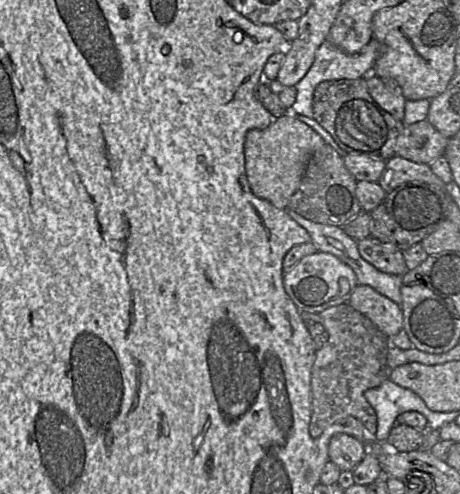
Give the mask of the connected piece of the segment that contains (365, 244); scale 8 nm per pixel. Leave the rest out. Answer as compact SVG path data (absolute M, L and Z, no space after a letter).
M368 237L357 241L360 255L378 270L403 276L406 271L406 264L402 251L382 244L378 240Z

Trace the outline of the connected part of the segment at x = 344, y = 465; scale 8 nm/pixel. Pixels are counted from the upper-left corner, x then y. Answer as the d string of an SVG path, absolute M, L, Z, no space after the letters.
M344 433L334 435L328 445L329 461L337 465L341 471L353 471L367 451L362 442Z

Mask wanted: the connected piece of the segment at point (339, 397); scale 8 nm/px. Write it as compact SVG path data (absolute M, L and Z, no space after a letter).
M348 303L327 308L319 315L328 332L328 340L321 349L316 350L312 367L309 434L317 438L327 427L348 416L355 417L371 434L375 434L377 415L364 393L388 378L390 370L385 354L387 337Z

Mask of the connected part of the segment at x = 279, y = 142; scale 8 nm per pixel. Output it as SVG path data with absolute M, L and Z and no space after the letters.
M288 112L263 129L250 129L244 143L245 170L253 194L280 209L289 209L291 196L298 189L312 154L325 145L310 126Z

